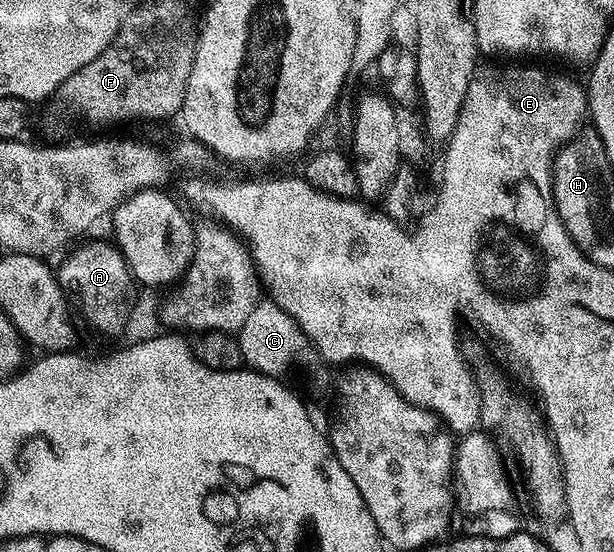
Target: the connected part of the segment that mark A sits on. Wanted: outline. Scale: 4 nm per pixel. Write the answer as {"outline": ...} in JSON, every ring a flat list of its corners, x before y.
{"outline":[[84,243,73,246,58,266,61,287,73,300,80,302,84,315,106,335,116,335,128,323,136,303,138,284,120,248,108,243]]}

